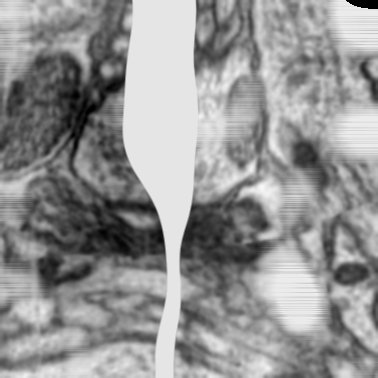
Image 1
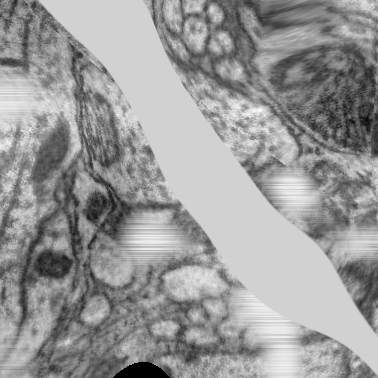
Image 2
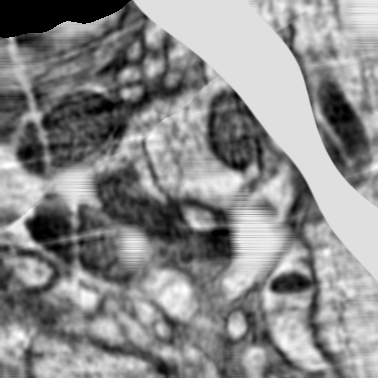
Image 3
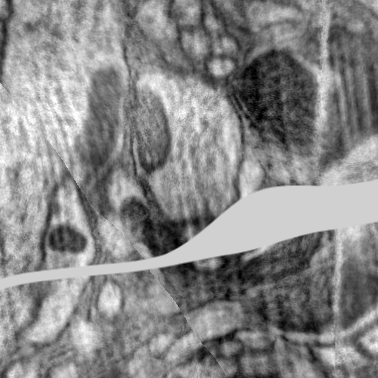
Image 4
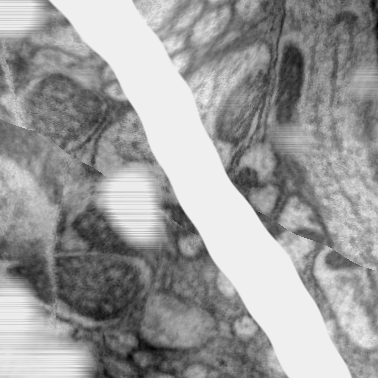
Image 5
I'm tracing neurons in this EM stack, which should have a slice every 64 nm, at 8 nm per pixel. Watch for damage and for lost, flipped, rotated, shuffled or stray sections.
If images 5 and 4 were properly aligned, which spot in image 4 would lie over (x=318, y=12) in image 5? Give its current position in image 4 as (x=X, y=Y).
(x=71, y=24)

